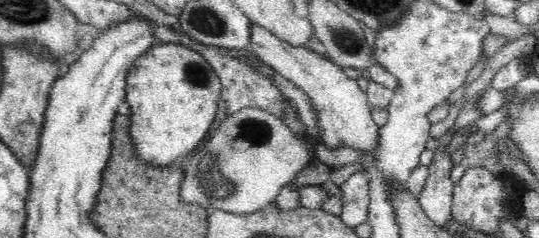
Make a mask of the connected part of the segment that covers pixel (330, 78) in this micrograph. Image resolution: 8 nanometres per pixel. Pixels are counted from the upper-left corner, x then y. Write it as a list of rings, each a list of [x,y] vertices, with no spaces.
[[[259,24],[250,27],[250,48],[265,64],[271,66],[277,73],[293,82],[311,100],[311,104],[318,115],[318,127],[321,129],[319,144],[326,145],[330,149],[337,147],[351,147],[352,149],[372,154],[379,147],[379,126],[372,118],[372,107],[369,105],[367,95],[360,89],[359,81],[345,75],[343,69],[333,61],[323,58],[317,52],[308,47],[294,47],[279,36],[271,33]]]

